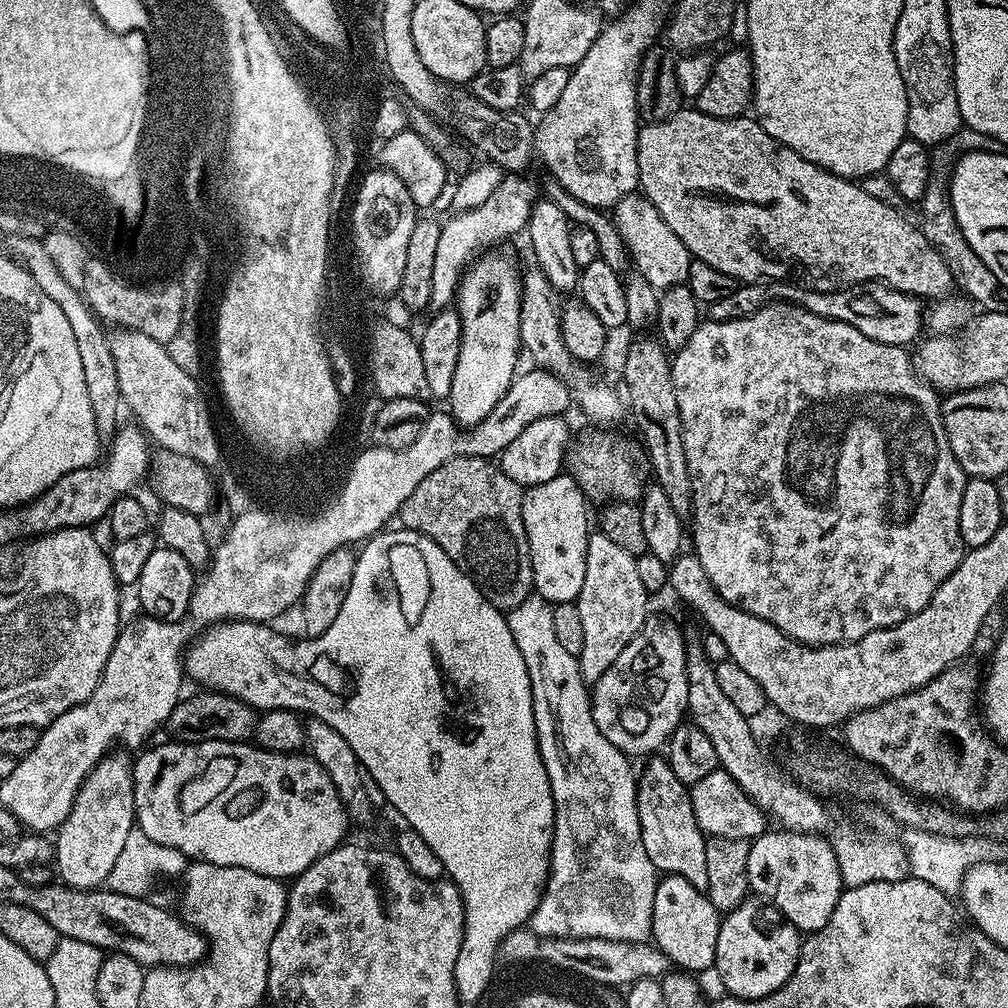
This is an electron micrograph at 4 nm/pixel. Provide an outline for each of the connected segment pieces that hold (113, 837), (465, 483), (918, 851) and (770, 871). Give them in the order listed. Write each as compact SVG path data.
M109 754L96 764L79 788L66 822L60 824L56 830L58 836L55 835L54 838L54 866L59 879L69 888L90 890L101 887L121 853L128 834L135 827L136 811L131 763L124 757L116 755Z
M455 456L450 462L438 466L434 474L418 482L418 490L406 498L400 507L398 520L410 532L421 532L430 538L452 561L471 576L478 590L494 607L511 610L522 606L528 596L533 595L532 559L530 542L526 538L526 526L522 522L524 492L491 459L483 456Z
M904 828L902 834L904 834L902 845L908 859L907 871L922 882L930 882L930 886L942 890L951 897L959 893L960 882L969 868L984 860L1003 861L1005 859L1004 848L1000 845L1003 843L999 839L989 838L983 834L962 837L939 836L930 834L926 830L913 828Z
M765 830L750 843L750 859L746 862L748 887L759 899L773 904L801 934L822 930L830 922L842 891L833 841L815 832L775 831Z

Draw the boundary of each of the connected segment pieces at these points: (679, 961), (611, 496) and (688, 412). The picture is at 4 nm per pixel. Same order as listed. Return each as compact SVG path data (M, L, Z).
M665 875L657 879L651 939L672 959L677 969L701 974L715 965L721 919L722 913L710 902L707 891L690 886L686 878Z
M604 430L601 436L588 436L570 452L570 472L580 483L589 501L611 502L613 500L639 501L646 491L646 456L643 451L636 452L637 441L619 436L616 430Z
M770 302L766 307L759 308L746 318L738 318L737 320L705 319L698 324L686 346L671 357L674 394L677 395L678 410L681 414L682 442L685 444L686 462L689 464L690 485L693 491L690 548L692 544L691 551L698 558L698 562L702 562L702 570L706 574L706 578L710 580L714 590L727 604L733 604L736 608L746 610L750 614L778 626L780 632L785 632L790 639L797 640L799 644L813 646L849 644L852 640L866 638L866 634L870 634L874 630L889 628L914 614L918 614L928 605L930 598L934 598L938 586L942 586L942 582L946 582L946 578L950 578L950 574L954 574L958 562L962 562L966 551L966 545L958 526L958 514L962 514L962 490L968 485L969 477L965 476L958 458L954 458L954 450L950 450L950 442L946 438L946 430L944 429L944 419L940 413L942 400L937 389L917 376L913 357L909 353L907 356L904 353L907 351L901 345L874 342L874 338L866 338L866 334L862 334L862 330L854 330L854 326L850 326L846 322L831 320L825 316L808 312L804 307L797 306L795 303L776 303Z

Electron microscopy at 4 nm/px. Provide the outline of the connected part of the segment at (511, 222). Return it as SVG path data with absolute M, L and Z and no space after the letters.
M508 174L503 177L501 184L486 202L478 206L476 209L470 209L466 212L457 212L452 216L453 220L444 220L441 227L441 237L438 238L438 250L435 251L434 274L436 280L440 280L440 272L444 272L444 280L455 280L458 284L461 276L464 275L466 269L481 254L487 253L488 248L492 248L495 244L503 242L507 236L512 236L515 232L523 233L528 226L528 220L531 218L532 208L538 201L536 188L527 180L524 174Z

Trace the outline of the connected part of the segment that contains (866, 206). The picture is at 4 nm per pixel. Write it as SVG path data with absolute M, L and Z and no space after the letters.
M695 106L681 107L679 112L674 113L665 120L654 120L645 123L638 134L638 174L640 175L639 191L649 200L650 203L662 214L662 222L682 238L689 256L706 262L722 274L744 284L758 284L765 280L780 280L792 272L792 264L801 264L804 272L813 289L817 292L839 292L851 289L853 286L863 286L873 282L887 284L888 287L905 292L917 298L932 296L931 298L948 298L953 295L954 285L950 268L934 250L934 246L926 238L926 234L915 223L912 224L903 216L899 207L886 205L878 202L873 195L866 194L865 190L855 180L848 180L828 171L827 168L820 168L814 162L802 158L788 144L778 142L761 126L760 121L749 118L747 115L735 116L732 120L726 118L714 118L710 114L702 114Z

